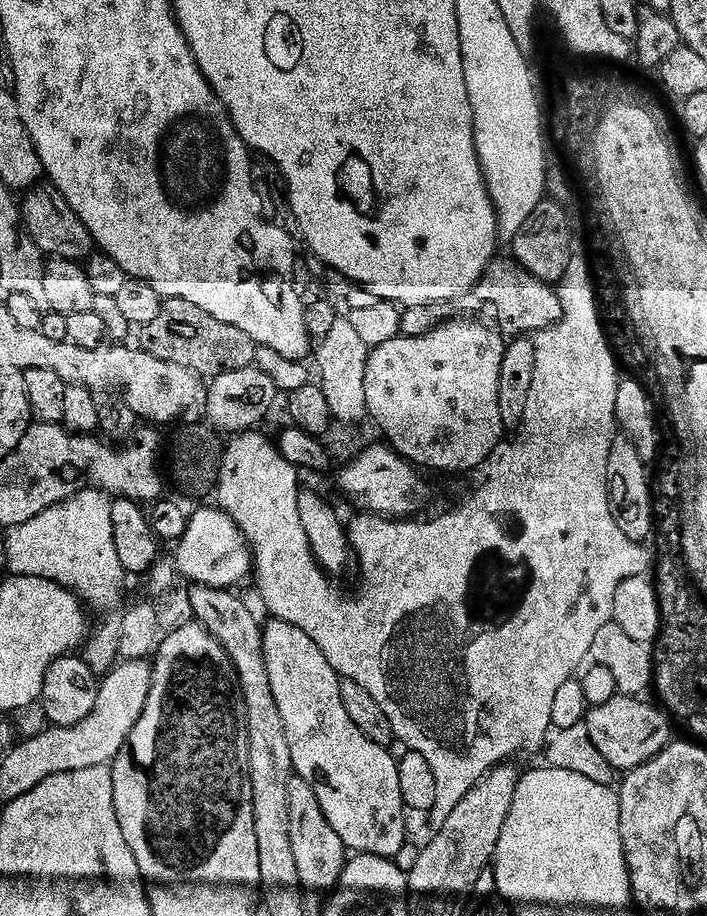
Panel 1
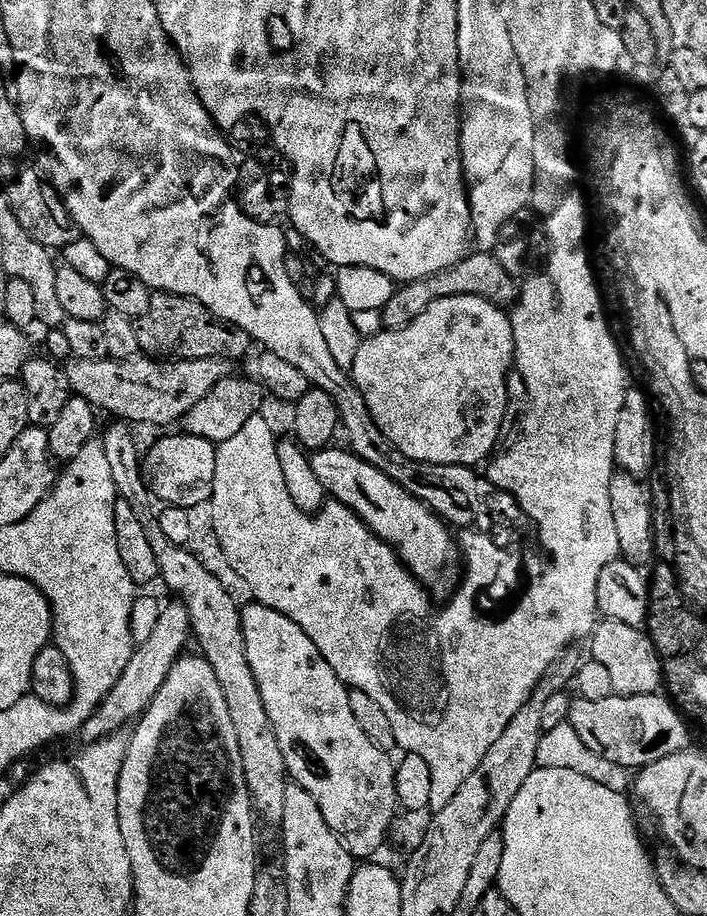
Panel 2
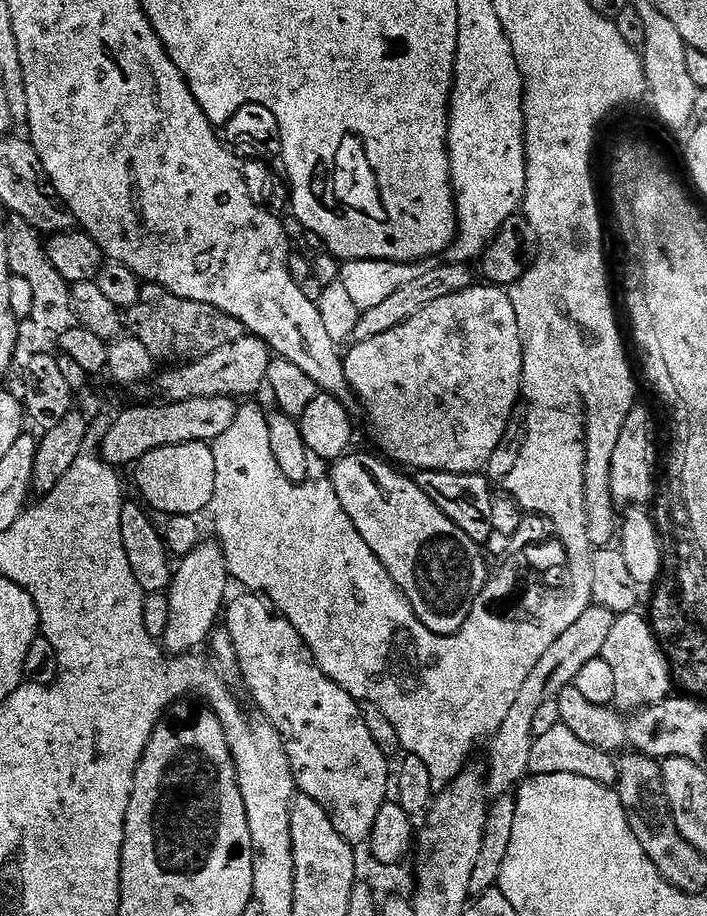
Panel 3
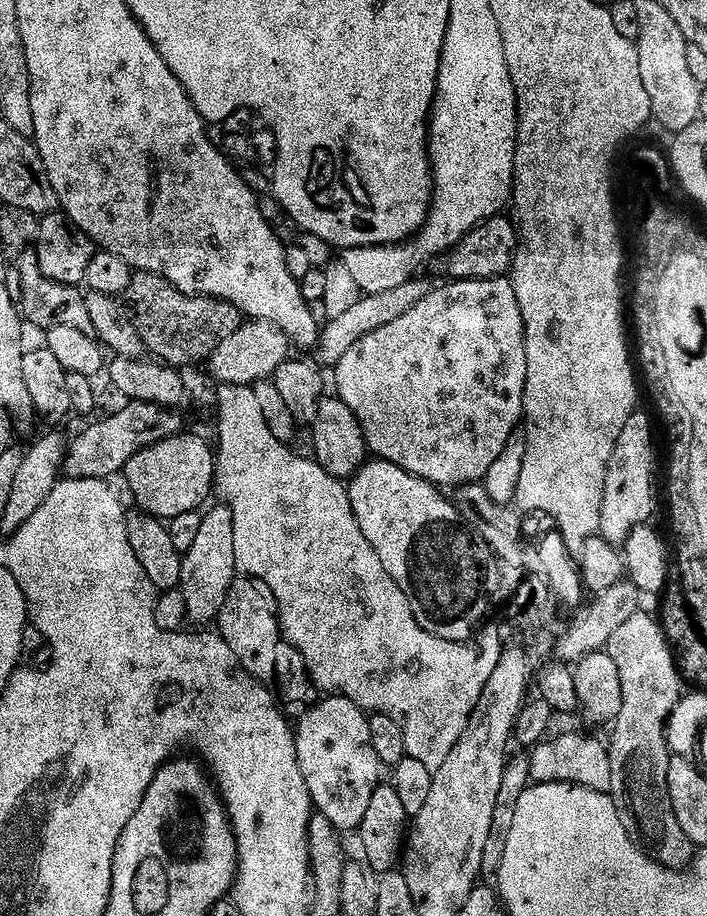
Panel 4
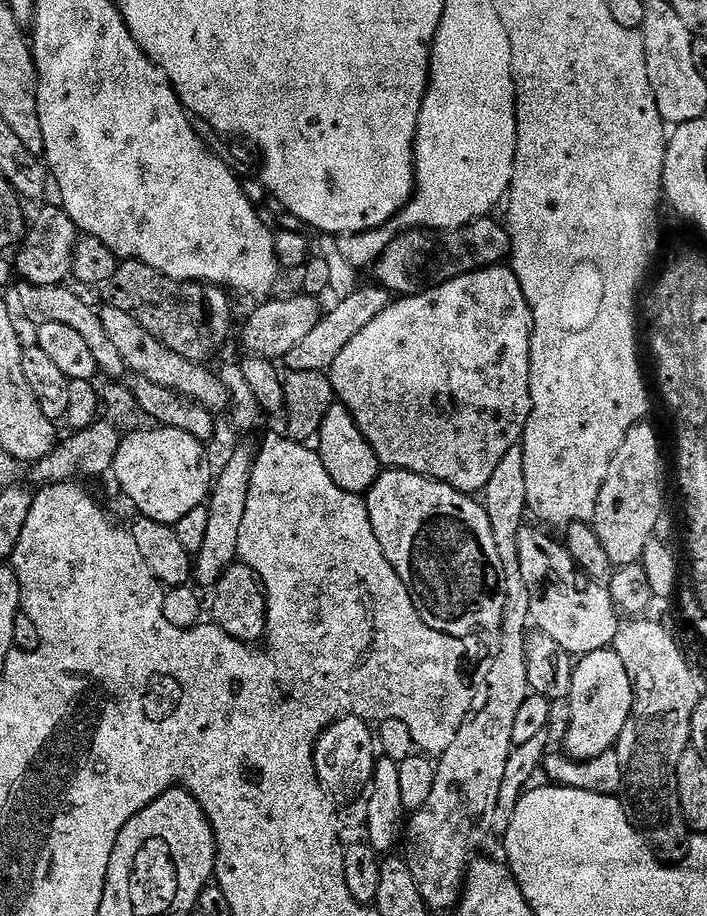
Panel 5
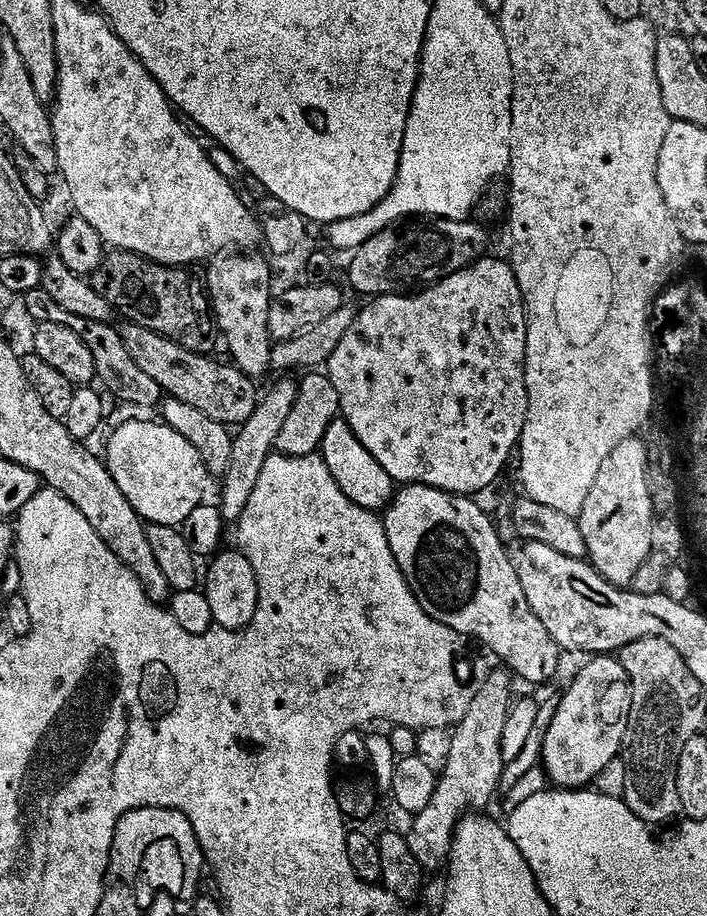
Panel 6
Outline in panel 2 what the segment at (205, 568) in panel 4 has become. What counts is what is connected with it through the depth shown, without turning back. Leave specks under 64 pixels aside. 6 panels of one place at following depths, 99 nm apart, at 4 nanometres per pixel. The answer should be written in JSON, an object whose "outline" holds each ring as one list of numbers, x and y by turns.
{"outline":[[174,600,172,604,165,605,159,616,157,628,149,641,139,645,133,651,122,678,119,679,111,694,100,704,97,712,84,724,82,736,87,743,95,743,97,740,107,739,111,735,119,733,126,724,131,725,143,716,145,710,152,704,158,690,170,674,170,670,176,665,180,657,185,653,185,648,192,640,192,620,189,610,183,601]]}

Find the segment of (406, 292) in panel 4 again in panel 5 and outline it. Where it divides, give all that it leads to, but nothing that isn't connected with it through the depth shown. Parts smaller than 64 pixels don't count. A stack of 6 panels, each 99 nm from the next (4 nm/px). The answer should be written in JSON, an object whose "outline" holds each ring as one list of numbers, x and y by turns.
{"outline":[[379,286,371,287,365,292,351,292,339,301,340,305,333,312,325,311,314,330,284,356,282,364,286,366,285,369,288,372,327,373,334,358,338,358,338,354,342,354,342,350,346,350,348,343,354,339,354,334,360,333,369,322,374,322,374,318,378,318,378,314,382,314,382,310,386,310,390,303,390,293,386,289]]}

